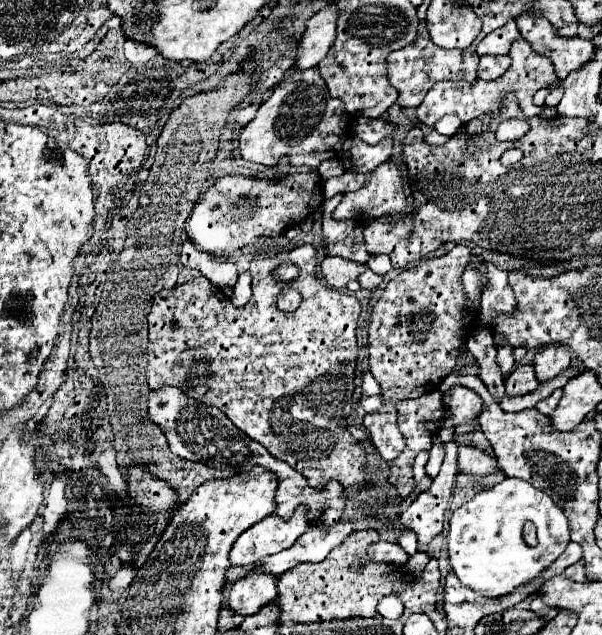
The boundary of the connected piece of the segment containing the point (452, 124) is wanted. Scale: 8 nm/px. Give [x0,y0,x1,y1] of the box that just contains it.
[434,115,460,137]

